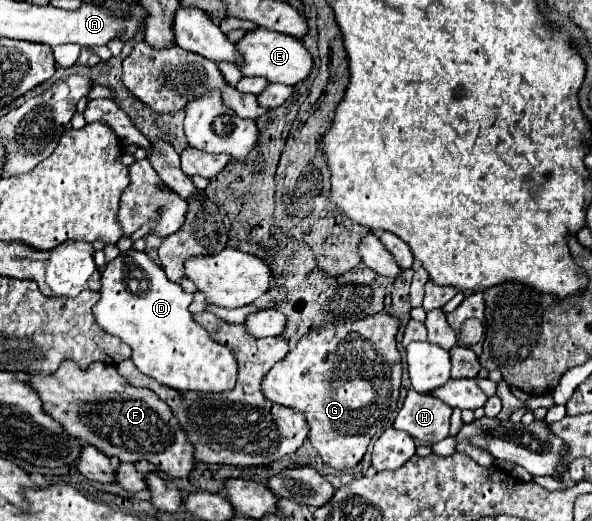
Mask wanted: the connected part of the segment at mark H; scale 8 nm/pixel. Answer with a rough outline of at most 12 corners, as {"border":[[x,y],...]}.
{"border":[[410,389],[394,427],[422,443],[448,437],[452,409]]}

